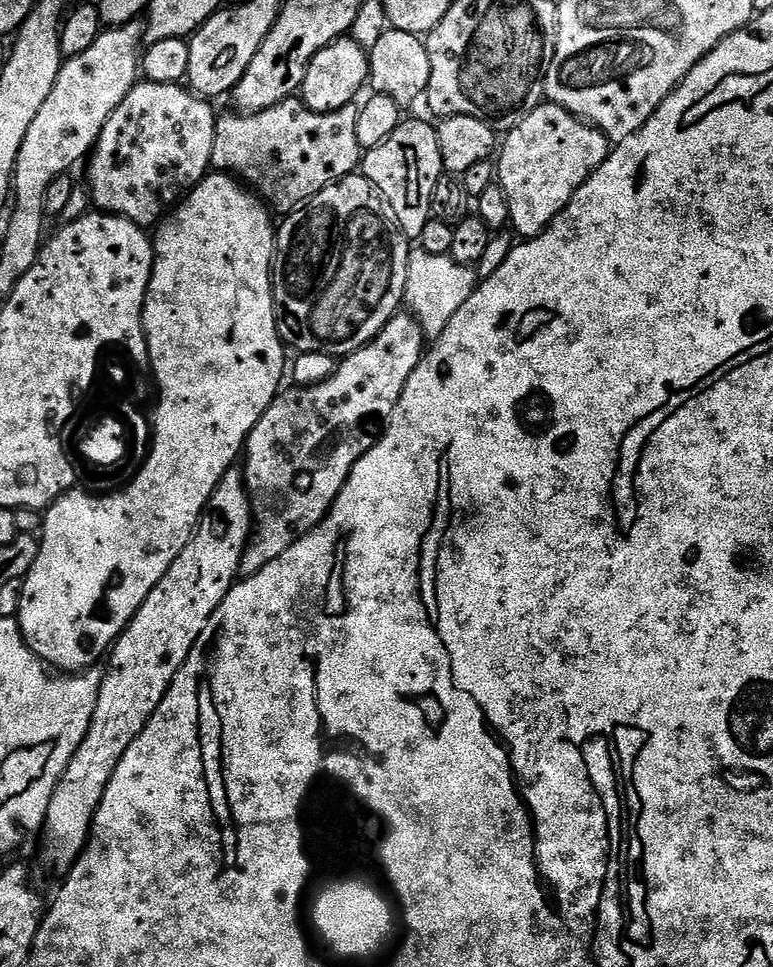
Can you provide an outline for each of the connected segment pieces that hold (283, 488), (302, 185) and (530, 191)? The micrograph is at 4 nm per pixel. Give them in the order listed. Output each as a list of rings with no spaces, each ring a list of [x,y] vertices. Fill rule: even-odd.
[[[397,314],[391,316],[384,329],[370,343],[343,357],[330,378],[320,384],[292,386],[289,392],[284,390],[277,395],[275,402],[269,406],[266,414],[262,414],[248,435],[246,455],[242,460],[244,485],[248,487],[248,497],[252,500],[254,531],[242,554],[241,577],[258,574],[258,570],[262,570],[262,566],[270,566],[274,558],[282,558],[282,554],[286,554],[294,542],[301,540],[328,517],[332,504],[350,478],[352,467],[384,435],[388,419],[394,414],[394,406],[398,406],[398,398],[402,398],[402,390],[425,351],[424,329],[415,316]]]
[[[289,98],[278,102],[274,106],[270,106],[261,112],[253,112],[251,114],[231,114],[232,116],[221,115],[216,122],[216,133],[214,134],[214,150],[212,151],[211,167],[217,172],[231,174],[233,177],[239,178],[255,195],[264,201],[265,205],[273,213],[287,214],[296,211],[297,208],[304,207],[308,201],[315,198],[320,191],[326,186],[330,186],[335,180],[341,180],[343,176],[353,175],[361,167],[362,149],[358,142],[358,114],[359,107],[355,103],[347,104],[342,110],[334,110],[333,112],[315,112],[307,108],[303,100],[299,98]]]
[[[542,102],[505,136],[508,137],[505,140],[503,137],[502,147],[498,152],[498,183],[510,206],[508,223],[517,237],[541,236],[547,228],[551,228],[556,215],[567,206],[570,198],[574,198],[574,194],[587,182],[590,174],[606,159],[610,151],[610,141],[600,129],[551,102]]]

